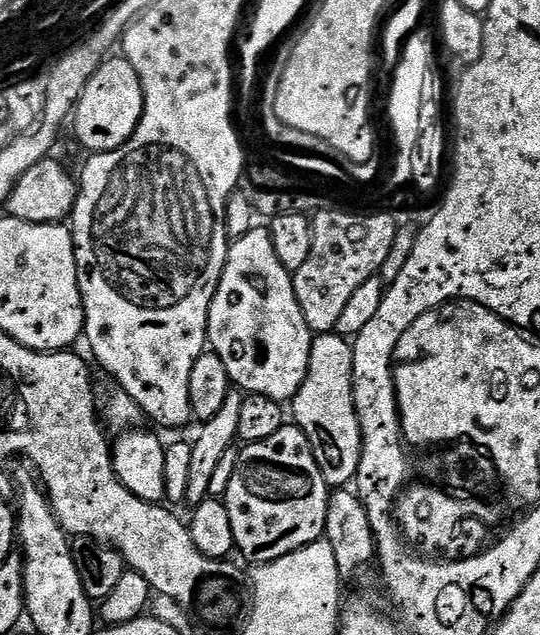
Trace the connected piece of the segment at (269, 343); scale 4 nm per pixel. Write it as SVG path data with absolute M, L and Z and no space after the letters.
M252 229L241 239L232 240L219 289L211 301L207 340L212 354L219 356L223 365L227 365L230 384L251 395L271 397L279 404L291 401L307 377L314 338L314 332L309 330L299 309L293 288L293 275L279 261L279 257L275 257L275 245L268 230Z

